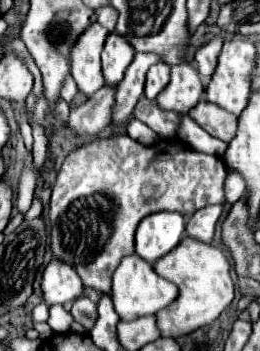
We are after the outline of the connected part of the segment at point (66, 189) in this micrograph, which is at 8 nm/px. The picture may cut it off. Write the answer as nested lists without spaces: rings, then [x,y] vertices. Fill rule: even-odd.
[[[124,136],[112,138],[112,142],[104,146],[104,138],[98,138],[96,142],[90,142],[88,146],[82,146],[80,150],[68,154],[58,172],[48,212],[52,224],[50,250],[54,258],[68,262],[78,272],[84,288],[94,288],[102,294],[110,294],[112,272],[124,256],[130,256],[134,252],[134,232],[138,222],[144,216],[160,210],[176,210],[184,214],[184,218],[190,218],[196,210],[208,204],[224,204],[224,180],[226,166],[222,158],[200,154],[180,140],[158,140],[152,146],[144,146],[130,136]],[[100,194],[108,198],[108,202],[100,202]]]

